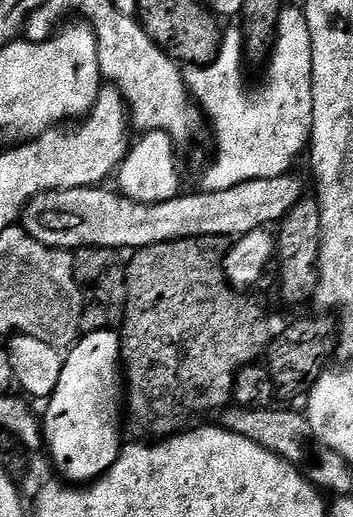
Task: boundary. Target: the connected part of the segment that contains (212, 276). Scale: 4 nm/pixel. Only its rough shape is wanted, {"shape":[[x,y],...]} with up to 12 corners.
{"shape":[[221,236],[127,262],[125,426],[232,405],[273,331]]}

